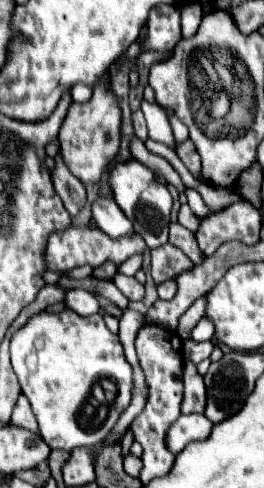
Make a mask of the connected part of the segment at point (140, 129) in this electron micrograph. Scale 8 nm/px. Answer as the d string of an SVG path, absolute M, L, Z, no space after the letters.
M137 110L133 112L133 126L135 126L135 134L139 136L139 140L147 140L147 124L145 124L145 118L143 118L143 112Z

